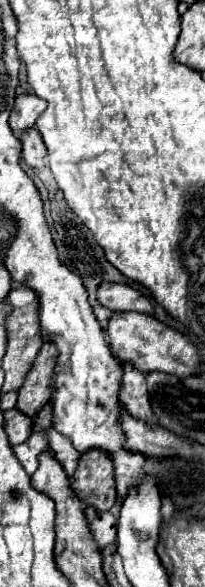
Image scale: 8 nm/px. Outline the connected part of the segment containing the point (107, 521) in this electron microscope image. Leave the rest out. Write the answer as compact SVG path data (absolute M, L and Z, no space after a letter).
M112 510L98 512L98 516L90 528L92 528L92 536L100 548L104 548L116 540L116 524L118 524L118 520L116 520Z

